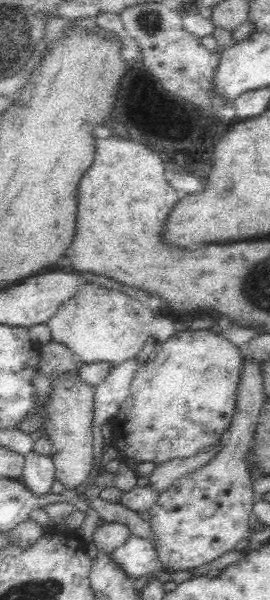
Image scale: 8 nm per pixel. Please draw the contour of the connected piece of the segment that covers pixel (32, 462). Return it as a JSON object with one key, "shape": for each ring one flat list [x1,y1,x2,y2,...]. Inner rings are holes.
{"shape":[[35,450,25,454,25,465,18,478,35,496,50,493,50,486,56,481,55,464,51,455,38,454]]}

